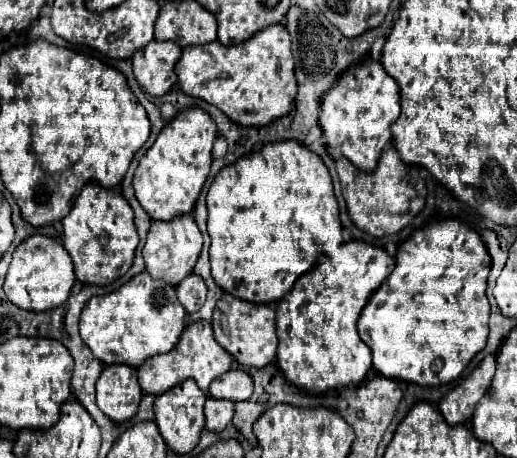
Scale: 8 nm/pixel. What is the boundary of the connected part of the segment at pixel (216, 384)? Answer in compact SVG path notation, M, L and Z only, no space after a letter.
M230 369L210 385L210 395L228 401L246 401L252 395L252 377L242 369Z

